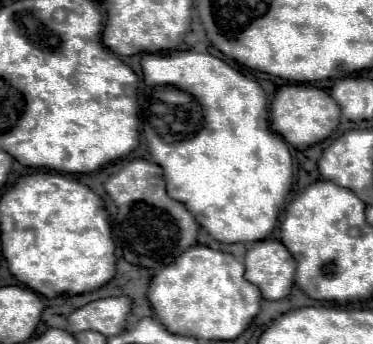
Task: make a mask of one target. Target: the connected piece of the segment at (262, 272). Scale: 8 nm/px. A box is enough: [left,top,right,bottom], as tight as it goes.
[245,239,295,299]

